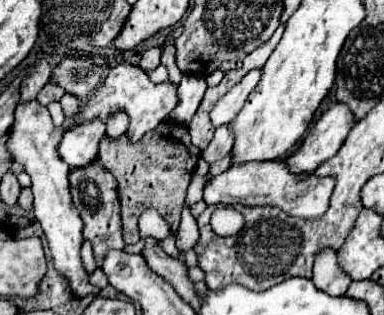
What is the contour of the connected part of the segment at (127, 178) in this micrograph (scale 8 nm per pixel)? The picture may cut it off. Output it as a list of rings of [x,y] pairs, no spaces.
[[[166,120],[158,124],[152,132],[148,132],[140,142],[130,142],[126,134],[120,138],[110,138],[108,134],[100,144],[100,162],[108,168],[118,180],[120,194],[120,216],[122,216],[122,232],[126,244],[138,242],[138,218],[144,210],[156,208],[170,224],[172,234],[159,242],[160,247],[171,257],[179,258],[180,251],[176,248],[176,226],[180,222],[180,212],[184,208],[186,184],[192,178],[196,162],[200,160],[200,150],[190,142],[188,128],[184,124],[176,124]]]

